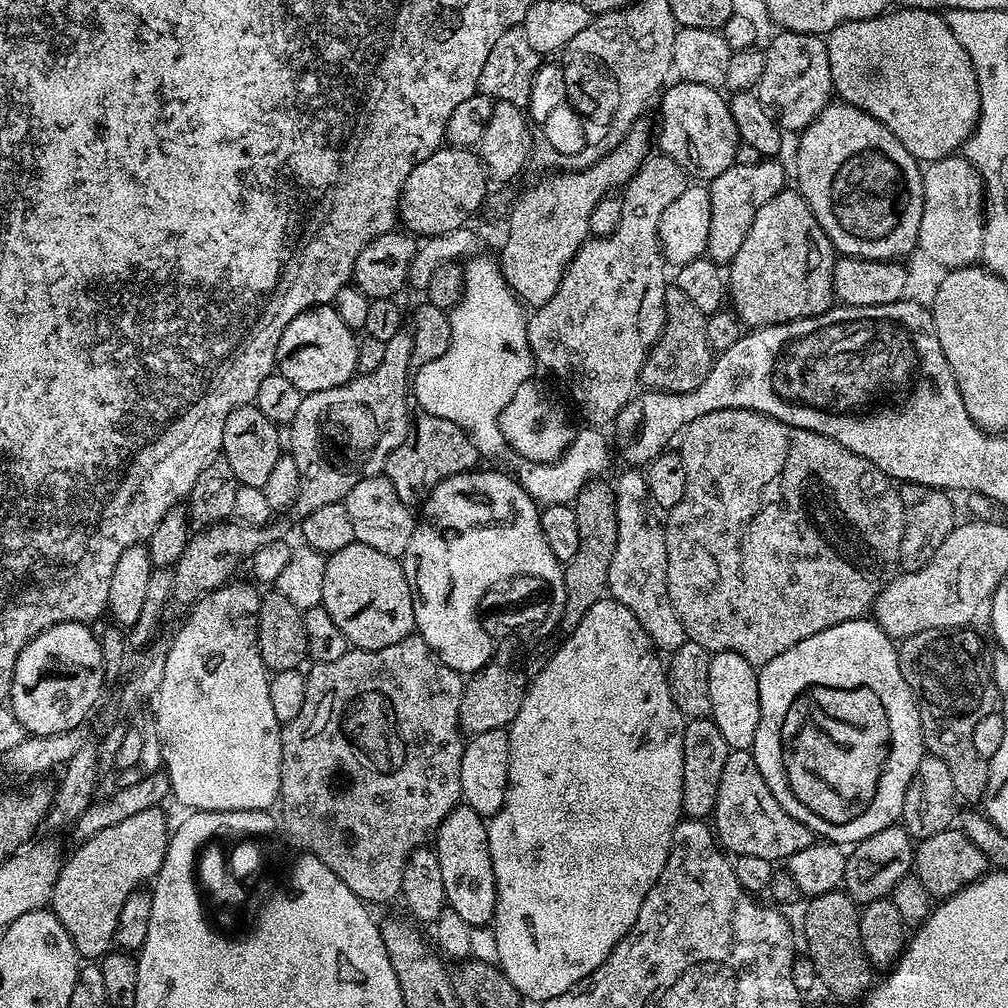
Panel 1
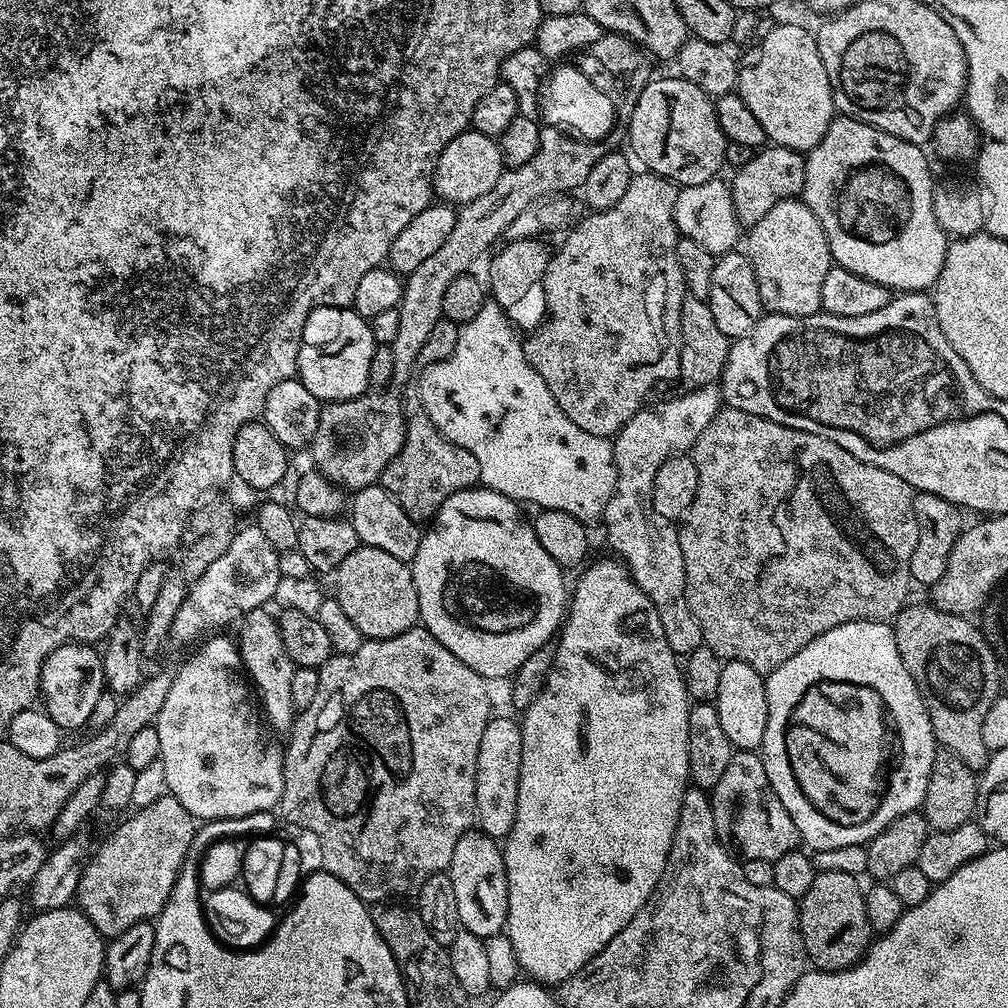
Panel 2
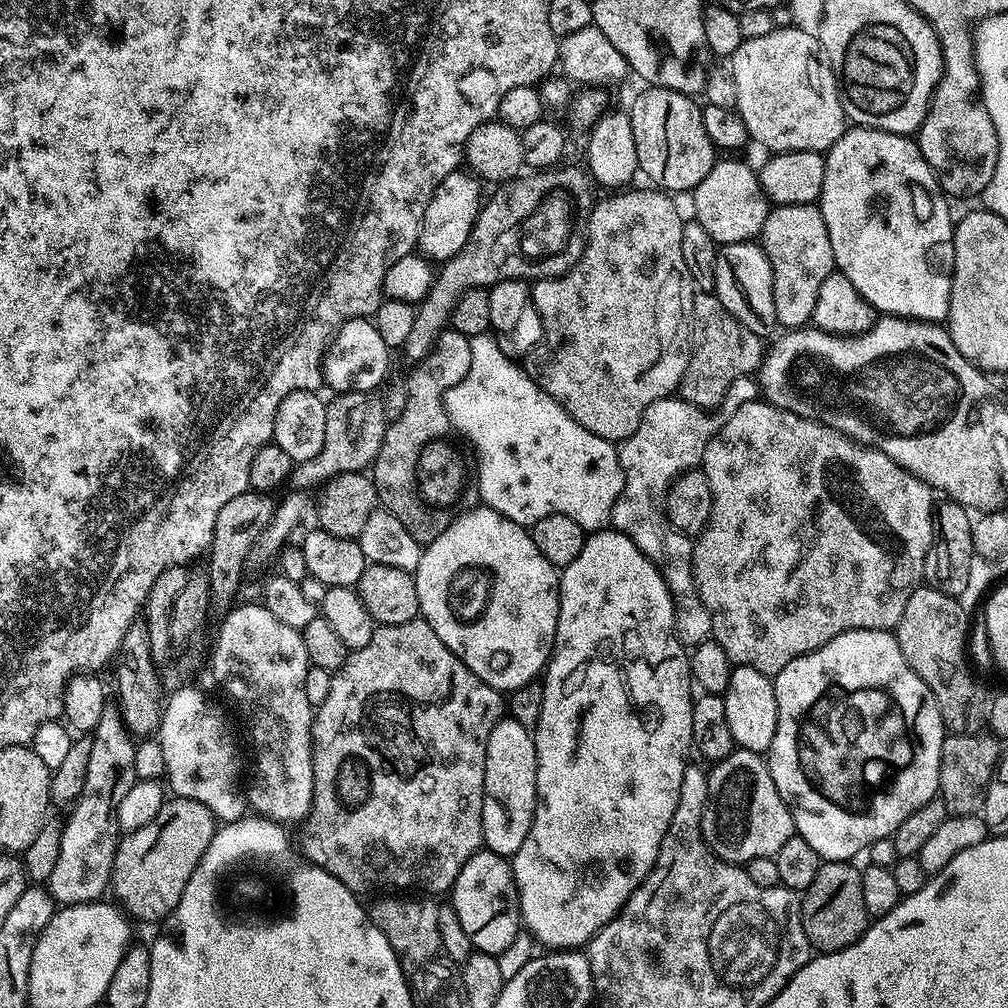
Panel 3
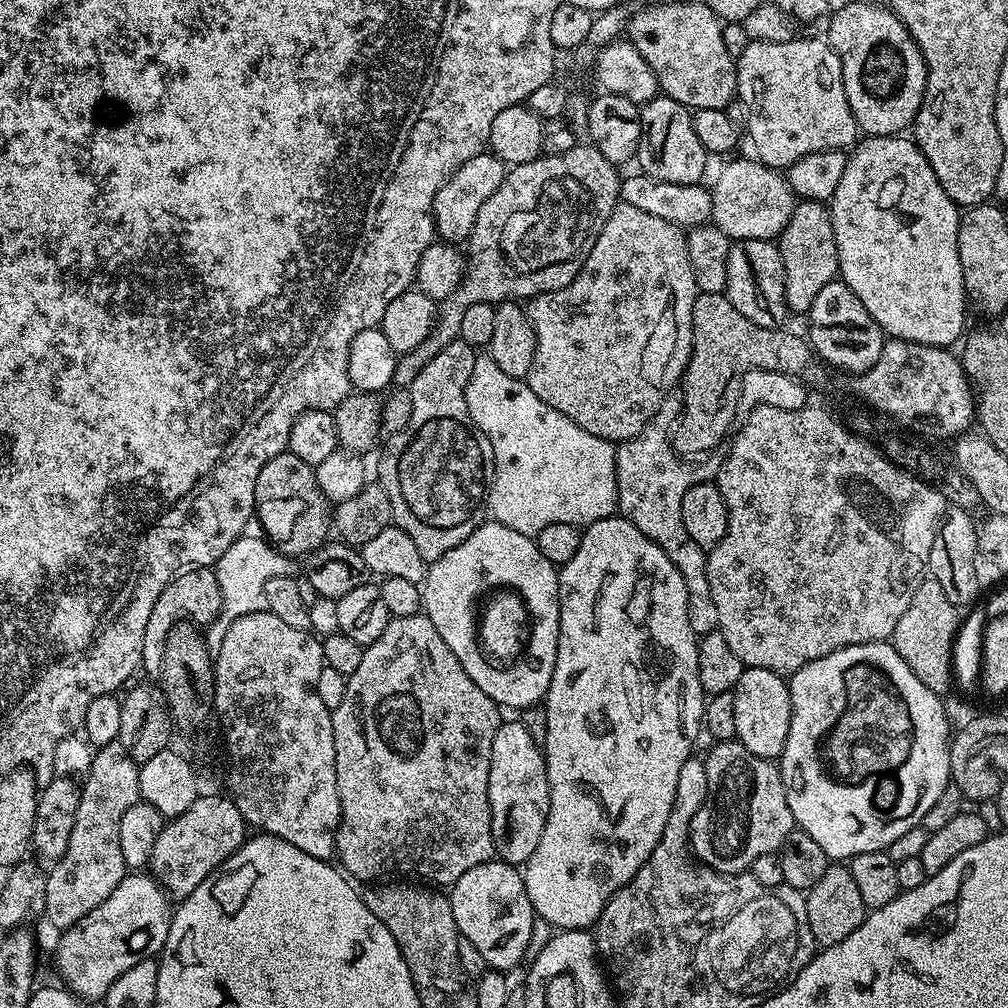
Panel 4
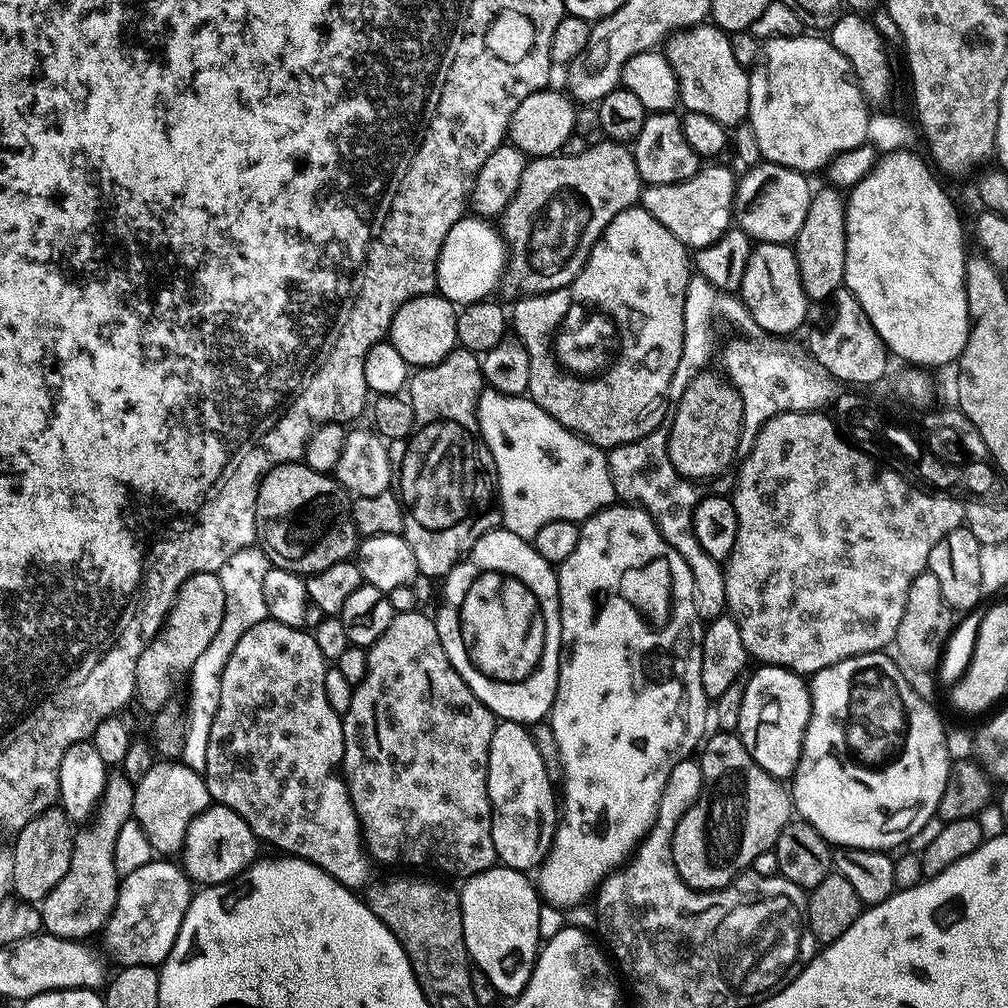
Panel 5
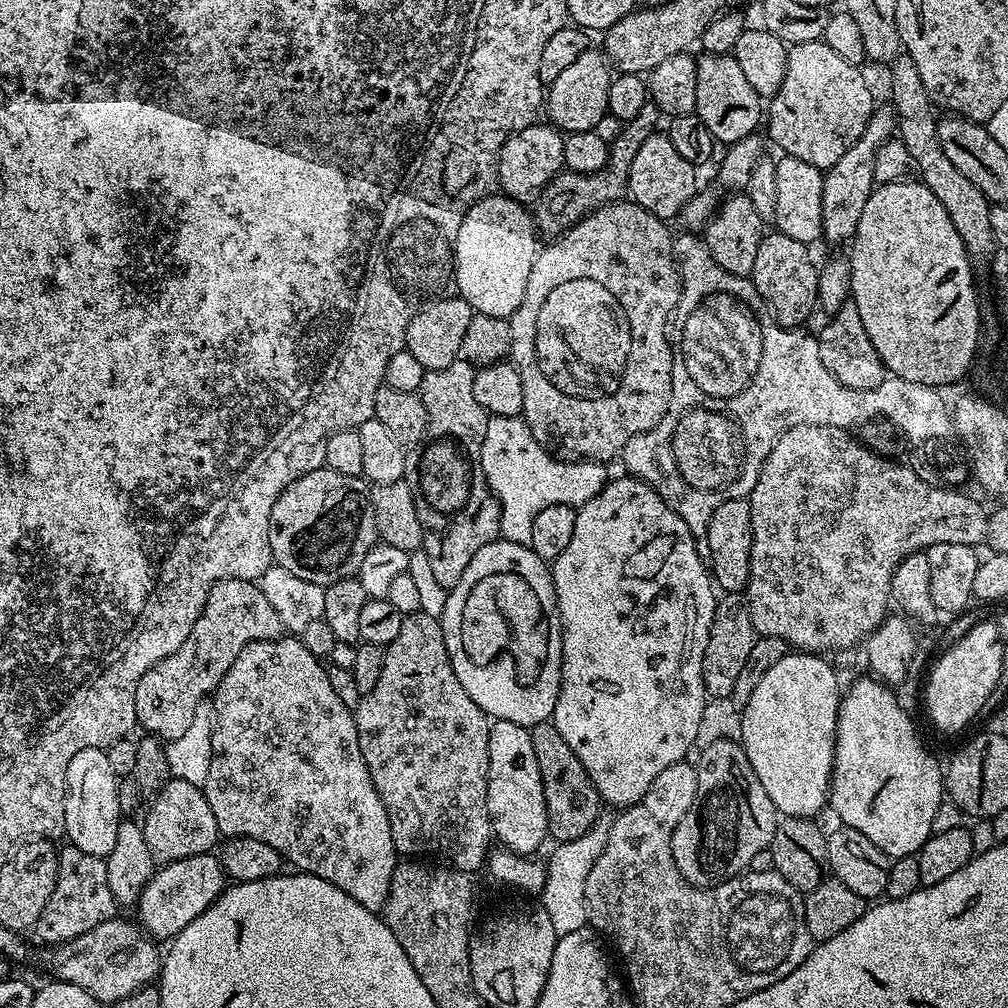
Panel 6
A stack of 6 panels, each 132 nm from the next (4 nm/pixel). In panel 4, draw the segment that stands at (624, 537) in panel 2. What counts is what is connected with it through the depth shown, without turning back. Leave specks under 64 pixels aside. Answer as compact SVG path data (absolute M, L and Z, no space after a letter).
M665 406L659 408L655 414L650 418L650 422L645 426L642 431L634 438L629 440L621 440L616 444L616 503L618 505L619 515L626 517L630 522L634 522L634 526L638 526L638 530L642 530L642 534L646 534L646 538L650 538L650 542L654 542L664 551L666 558L670 558L670 562L674 562L674 566L678 566L678 574L682 574L682 578L686 582L686 590L688 591L688 609L690 610L690 626L694 626L697 637L705 636L711 632L717 631L720 627L718 622L718 609L714 607L714 597L710 594L710 578L706 578L706 562L708 561L705 549L698 546L698 542L694 542L694 538L690 538L690 534L686 534L686 526L682 526L682 498L686 498L686 490L690 490L692 484L703 484L711 481L715 477L718 468L715 463L704 464L708 462L696 462L691 468L691 463L685 462L681 457L677 456L676 451L672 448L672 438L670 435L670 429L677 423L678 412L671 408L671 406Z

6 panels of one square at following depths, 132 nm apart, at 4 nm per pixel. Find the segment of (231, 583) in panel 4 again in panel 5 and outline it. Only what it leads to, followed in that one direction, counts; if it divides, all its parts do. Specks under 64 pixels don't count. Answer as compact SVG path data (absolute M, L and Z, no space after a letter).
M253 546L238 550L238 554L230 554L218 573L222 588L228 595L226 610L222 618L222 626L218 634L214 634L214 642L206 646L202 658L193 666L188 688L188 704L186 703L186 746L183 763L191 766L198 773L203 773L206 766L206 750L210 743L210 726L214 726L214 714L218 714L220 695L222 694L222 670L226 662L230 662L230 654L234 654L234 646L238 646L238 638L250 630L250 626L258 626L258 622L269 619L266 610L266 594L262 594L262 582L270 567L268 553L263 547Z

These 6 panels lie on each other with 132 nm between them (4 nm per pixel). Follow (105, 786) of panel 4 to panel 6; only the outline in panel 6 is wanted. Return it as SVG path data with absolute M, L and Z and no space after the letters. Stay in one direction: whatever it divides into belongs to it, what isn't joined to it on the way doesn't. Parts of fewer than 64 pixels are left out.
M71 846L61 847L58 855L60 865L54 894L50 894L50 902L46 902L46 910L42 910L34 929L35 935L40 935L48 946L64 944L94 930L94 926L113 919L118 911L114 894L110 894L110 882L106 882L106 866L101 857Z

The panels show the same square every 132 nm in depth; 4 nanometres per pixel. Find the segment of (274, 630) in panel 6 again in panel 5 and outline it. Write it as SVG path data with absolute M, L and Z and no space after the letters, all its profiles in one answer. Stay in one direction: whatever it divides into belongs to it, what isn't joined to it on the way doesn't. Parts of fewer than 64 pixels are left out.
M196 572L180 587L163 628L153 640L148 641L142 650L142 658L138 658L134 700L148 714L154 714L173 703L175 696L172 695L179 690L180 683L182 688L198 658L202 658L206 646L214 642L214 634L218 634L222 626L227 601L228 595L215 572Z

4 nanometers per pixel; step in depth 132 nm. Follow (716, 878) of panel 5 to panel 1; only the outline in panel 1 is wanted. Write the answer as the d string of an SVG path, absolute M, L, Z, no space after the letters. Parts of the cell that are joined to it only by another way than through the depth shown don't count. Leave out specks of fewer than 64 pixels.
M749 750L729 751L726 766L722 766L722 778L718 782L718 798L714 813L714 835L725 853L733 857L755 854L773 862L787 861L789 856L806 850L814 843L814 834L798 818L790 818L786 810L770 794L766 778L758 770L758 762Z

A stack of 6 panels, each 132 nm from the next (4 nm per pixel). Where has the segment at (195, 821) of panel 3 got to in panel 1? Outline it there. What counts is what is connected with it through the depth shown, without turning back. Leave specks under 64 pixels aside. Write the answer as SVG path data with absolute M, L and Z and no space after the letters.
M159 807L142 810L142 814L130 814L114 826L106 826L94 838L77 843L72 857L61 863L50 911L66 926L66 934L81 957L96 962L108 955L126 898L159 876L170 835L170 824L168 828L168 820L160 811Z

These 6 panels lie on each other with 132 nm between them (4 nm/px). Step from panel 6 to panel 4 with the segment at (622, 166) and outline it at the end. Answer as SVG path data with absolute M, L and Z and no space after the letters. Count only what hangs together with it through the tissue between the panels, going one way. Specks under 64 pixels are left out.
M578 142L573 148L565 152L542 154L534 162L511 165L504 173L502 186L498 186L498 190L494 190L494 194L490 194L490 198L486 198L486 202L482 204L482 210L478 210L478 219L474 222L474 230L469 234L466 241L466 271L464 279L460 281L457 288L445 300L439 301L436 309L436 324L432 327L432 333L426 338L426 342L422 342L422 346L418 346L414 350L403 353L397 359L392 384L396 388L408 388L411 386L414 378L418 378L418 370L422 370L422 366L426 366L426 362L430 362L430 358L434 358L434 354L438 354L438 350L442 350L442 346L446 346L458 339L462 330L462 318L466 315L466 309L470 306L478 306L479 304L495 306L504 303L506 300L528 302L531 301L533 296L541 296L547 292L557 292L566 286L570 286L570 282L574 282L574 278L582 270L590 250L594 250L594 242L598 238L602 226L606 224L606 218L610 218L610 214L616 209L617 204L621 203L620 183L622 176L616 172L619 172L617 165L612 164L610 158L606 158L606 154L602 154L602 150L598 150L590 142Z

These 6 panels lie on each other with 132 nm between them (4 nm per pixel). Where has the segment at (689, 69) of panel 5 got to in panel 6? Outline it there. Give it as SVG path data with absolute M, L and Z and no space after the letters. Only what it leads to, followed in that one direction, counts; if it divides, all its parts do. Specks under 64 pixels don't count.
M704 52L696 60L696 81L698 90L696 91L696 111L695 115L702 122L706 122L706 130L710 130L713 141L724 143L724 146L734 145L747 136L753 135L757 131L756 127L762 124L762 98L750 86L750 81L744 75L743 70L738 66L738 62L730 54L719 52Z

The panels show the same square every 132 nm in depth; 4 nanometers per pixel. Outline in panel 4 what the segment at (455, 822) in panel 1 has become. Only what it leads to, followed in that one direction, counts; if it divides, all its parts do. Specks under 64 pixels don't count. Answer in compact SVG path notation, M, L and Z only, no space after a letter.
M493 858L482 862L482 866L474 866L474 870L466 870L466 874L451 885L450 899L456 929L461 937L474 944L489 969L508 974L511 968L525 963L531 928L537 915L532 911L530 894L526 894L526 882L517 865Z

